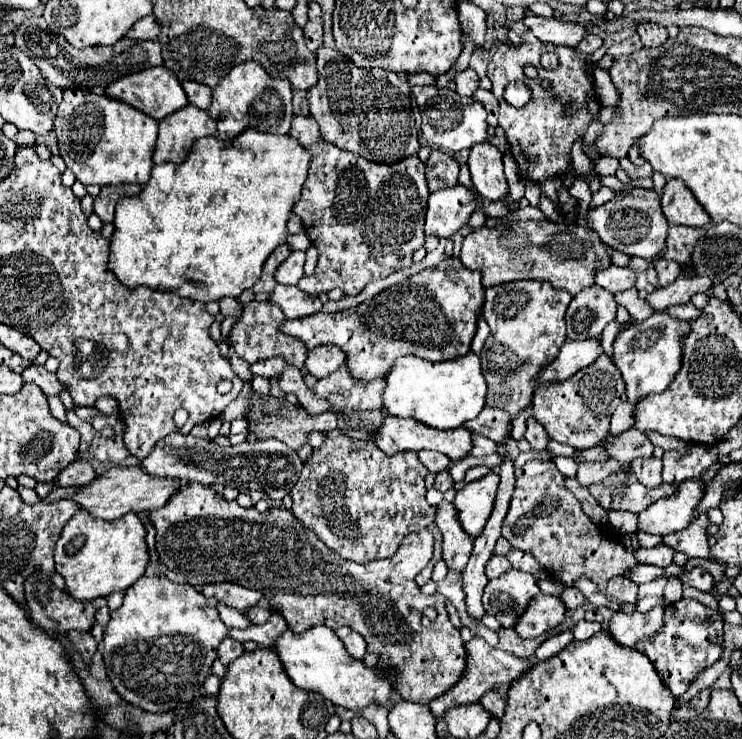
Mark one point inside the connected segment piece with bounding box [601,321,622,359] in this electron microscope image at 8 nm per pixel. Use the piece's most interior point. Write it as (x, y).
(612, 329)

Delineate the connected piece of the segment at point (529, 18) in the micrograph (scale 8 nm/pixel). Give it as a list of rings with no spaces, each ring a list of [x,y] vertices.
[[[527,13],[525,25],[539,37],[539,41],[553,43],[553,45],[565,45],[565,47],[577,47],[579,41],[585,37],[587,29],[583,29],[581,23],[569,21],[563,17],[537,17]]]

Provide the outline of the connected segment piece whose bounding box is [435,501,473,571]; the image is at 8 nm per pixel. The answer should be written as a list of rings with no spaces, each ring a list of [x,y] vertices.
[[[441,501],[437,505],[435,525],[443,535],[443,559],[447,567],[453,571],[463,571],[471,555],[473,539],[467,537],[467,533],[463,533],[463,527],[459,525],[459,517],[455,517],[453,503]]]

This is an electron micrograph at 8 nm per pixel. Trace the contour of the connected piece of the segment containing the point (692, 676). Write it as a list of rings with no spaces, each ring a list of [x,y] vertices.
[[[679,599],[665,607],[665,625],[663,629],[647,639],[639,641],[635,645],[637,651],[645,653],[651,663],[655,665],[657,673],[665,681],[665,685],[671,689],[675,697],[683,695],[689,685],[697,679],[697,675],[711,667],[723,653],[723,617],[711,609],[701,605],[695,599]]]

